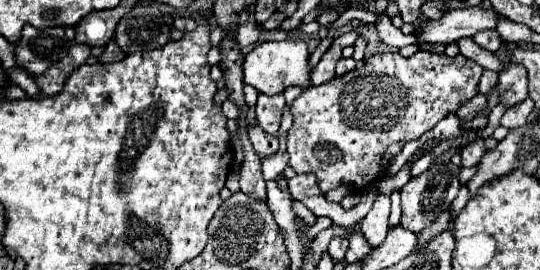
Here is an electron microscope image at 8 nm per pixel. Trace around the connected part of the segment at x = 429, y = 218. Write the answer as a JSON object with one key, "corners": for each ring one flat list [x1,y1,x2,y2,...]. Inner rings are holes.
{"corners":[[432,163,430,169,424,171,420,177,410,179,400,191,400,195,402,195,400,227,408,229,412,233,420,233,424,227,434,223,444,211,448,211,450,203,456,199,456,195,460,191,458,171,460,171,460,167,456,167,452,163]]}

